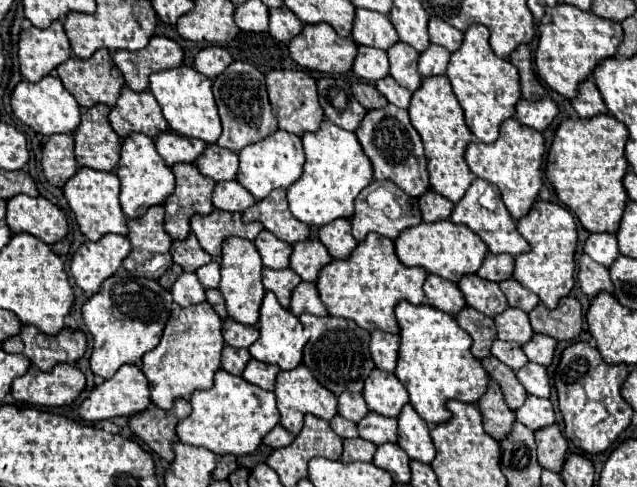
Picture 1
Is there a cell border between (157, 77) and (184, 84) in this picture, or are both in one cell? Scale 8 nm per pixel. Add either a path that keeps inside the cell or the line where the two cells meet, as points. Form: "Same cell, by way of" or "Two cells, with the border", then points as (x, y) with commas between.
Same cell, by way of (182, 89)

